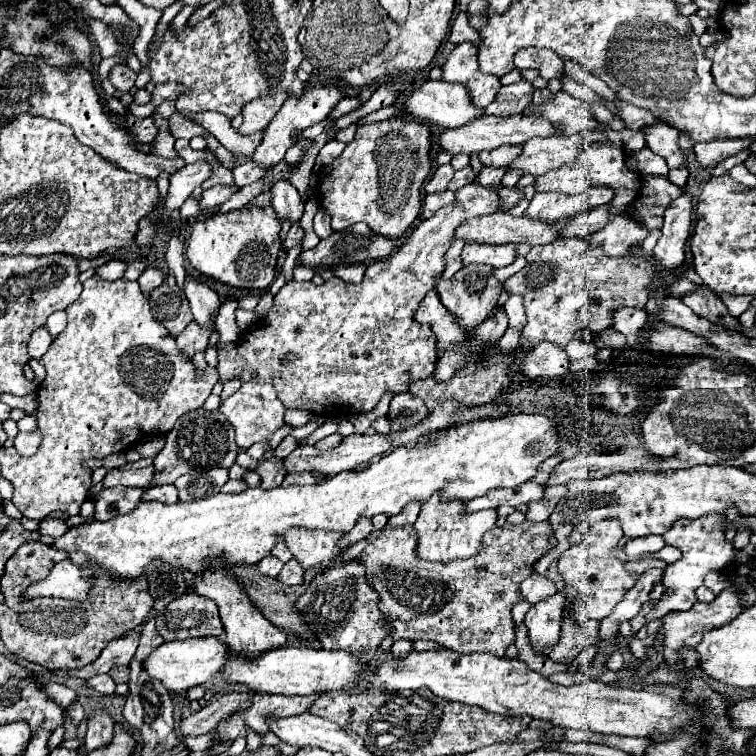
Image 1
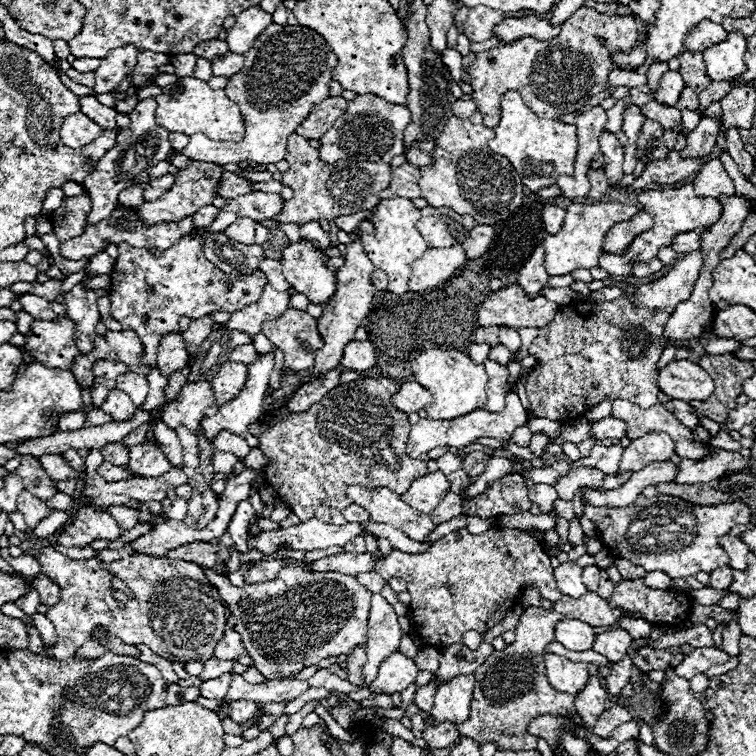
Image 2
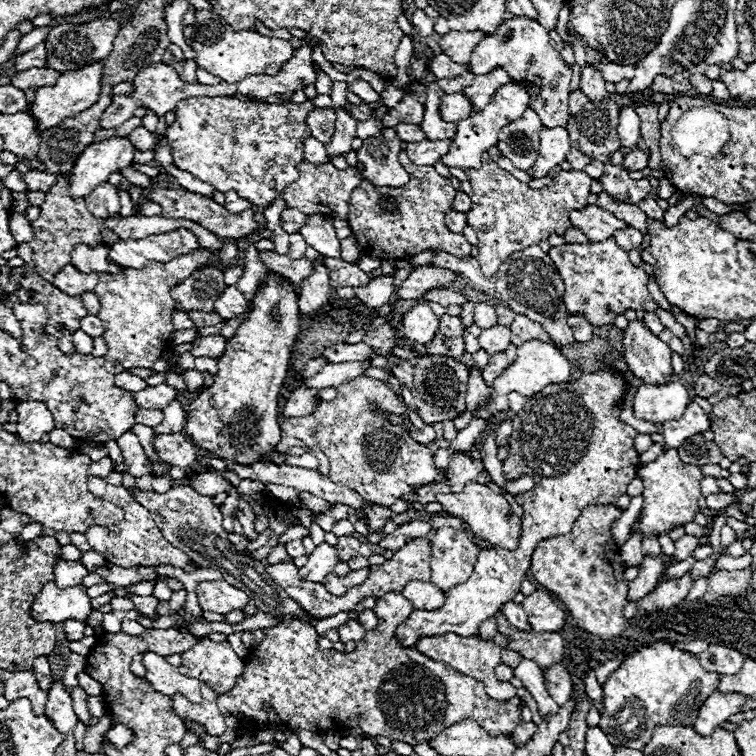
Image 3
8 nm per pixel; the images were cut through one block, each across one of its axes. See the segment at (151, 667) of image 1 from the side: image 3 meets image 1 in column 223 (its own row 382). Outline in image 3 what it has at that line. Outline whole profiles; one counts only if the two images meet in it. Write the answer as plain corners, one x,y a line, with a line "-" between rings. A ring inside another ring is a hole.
642,320
630,322
630,326
624,330
624,358
626,358
630,370
634,372
634,376
640,382
644,382
644,384
658,384
658,386
670,382
670,378
674,376
670,356
672,356
672,350
668,348
668,344
662,342
658,336
650,334
644,328

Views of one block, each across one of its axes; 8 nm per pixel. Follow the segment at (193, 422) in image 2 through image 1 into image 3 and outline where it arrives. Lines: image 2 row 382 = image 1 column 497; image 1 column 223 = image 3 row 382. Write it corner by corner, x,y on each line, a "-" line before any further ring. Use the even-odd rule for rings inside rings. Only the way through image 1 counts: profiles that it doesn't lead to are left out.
358,376
346,384
340,384
338,396
330,402
322,402
312,414
302,418
286,418
280,422
282,438
276,450
284,454
292,446
318,446
330,460
332,482
338,482
380,506
392,506
398,498
416,504
416,490
434,482
438,476
432,452
414,442
408,436
408,430
386,422
382,412
372,410
368,402
376,402
384,412
388,410
408,416
408,410
396,400
394,392
384,382

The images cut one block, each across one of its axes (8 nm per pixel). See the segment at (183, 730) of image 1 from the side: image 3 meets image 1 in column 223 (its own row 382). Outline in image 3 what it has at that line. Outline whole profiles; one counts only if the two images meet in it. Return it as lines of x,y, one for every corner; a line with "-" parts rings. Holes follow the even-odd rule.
702,374
700,378
696,378
696,386
694,386
694,392
696,396
702,396
702,398
710,398
714,394
718,394
722,390
722,384
714,378
710,378
708,374

